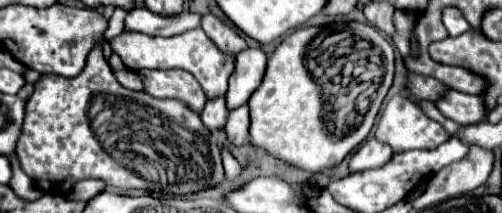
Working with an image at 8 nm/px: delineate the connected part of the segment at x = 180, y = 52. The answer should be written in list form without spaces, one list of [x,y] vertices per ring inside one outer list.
[[[201,28],[187,30],[185,34],[177,34],[171,38],[155,38],[155,36],[147,36],[147,34],[125,32],[111,40],[111,48],[113,48],[113,52],[117,52],[121,56],[123,64],[131,70],[141,70],[141,68],[183,68],[183,70],[189,70],[201,84],[207,98],[225,96],[227,80],[235,68],[235,56],[229,56],[229,54],[217,50],[217,46],[205,36],[205,32]]]

